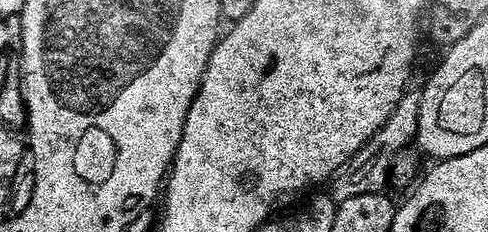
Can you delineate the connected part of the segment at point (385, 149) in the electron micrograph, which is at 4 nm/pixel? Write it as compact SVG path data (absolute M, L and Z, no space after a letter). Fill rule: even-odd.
M407 91L401 96L401 101L395 107L395 111L375 131L375 135L355 155L346 165L341 166L331 178L331 196L334 201L351 199L351 195L363 195L364 193L375 193L386 188L385 180L388 182L391 177L391 170L395 158L402 152L405 144L412 142L417 135L417 107L419 97L416 92ZM401 149L401 150L400 150Z

